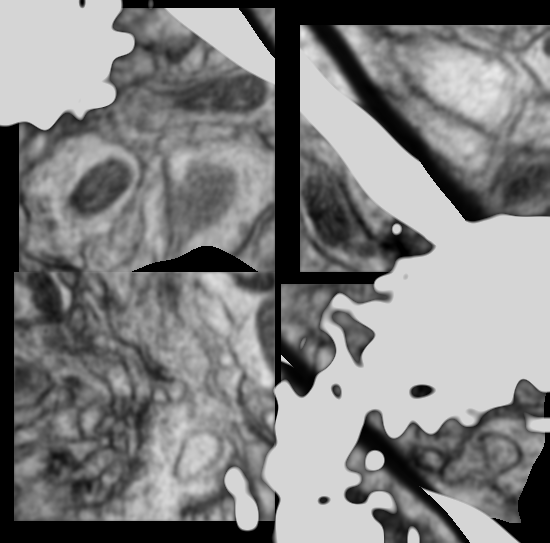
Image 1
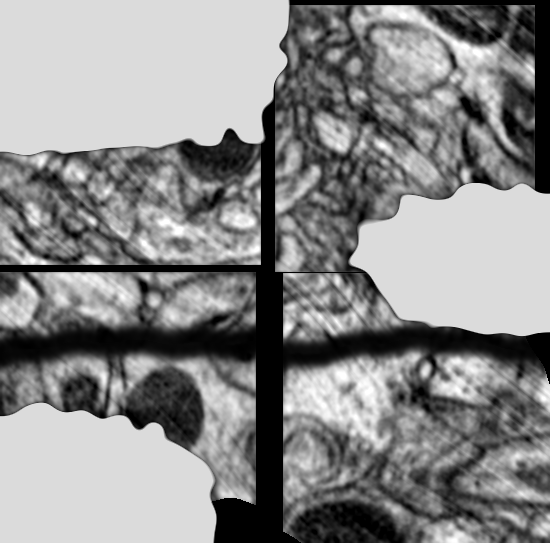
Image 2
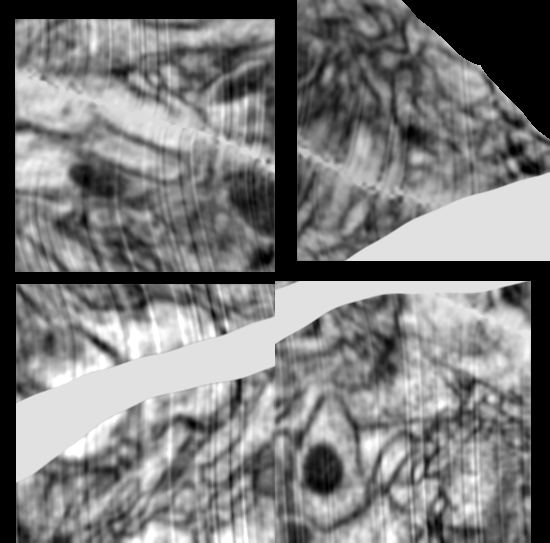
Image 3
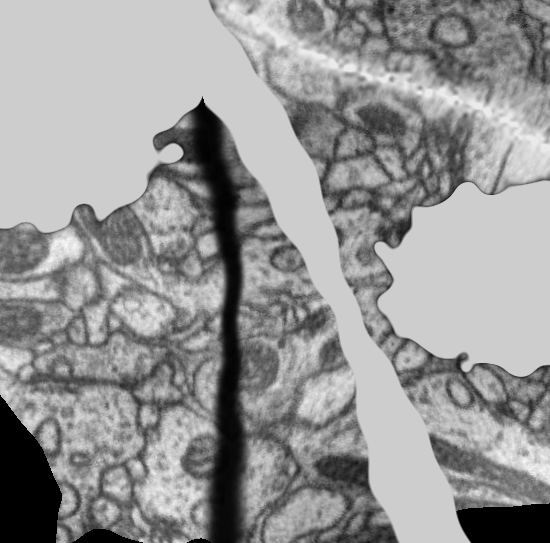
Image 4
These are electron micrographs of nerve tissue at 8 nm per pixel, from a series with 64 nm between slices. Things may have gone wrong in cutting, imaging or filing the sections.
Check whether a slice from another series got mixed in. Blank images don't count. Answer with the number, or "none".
none

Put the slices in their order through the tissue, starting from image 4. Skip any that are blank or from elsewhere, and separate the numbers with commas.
4, 1, 3, 2

